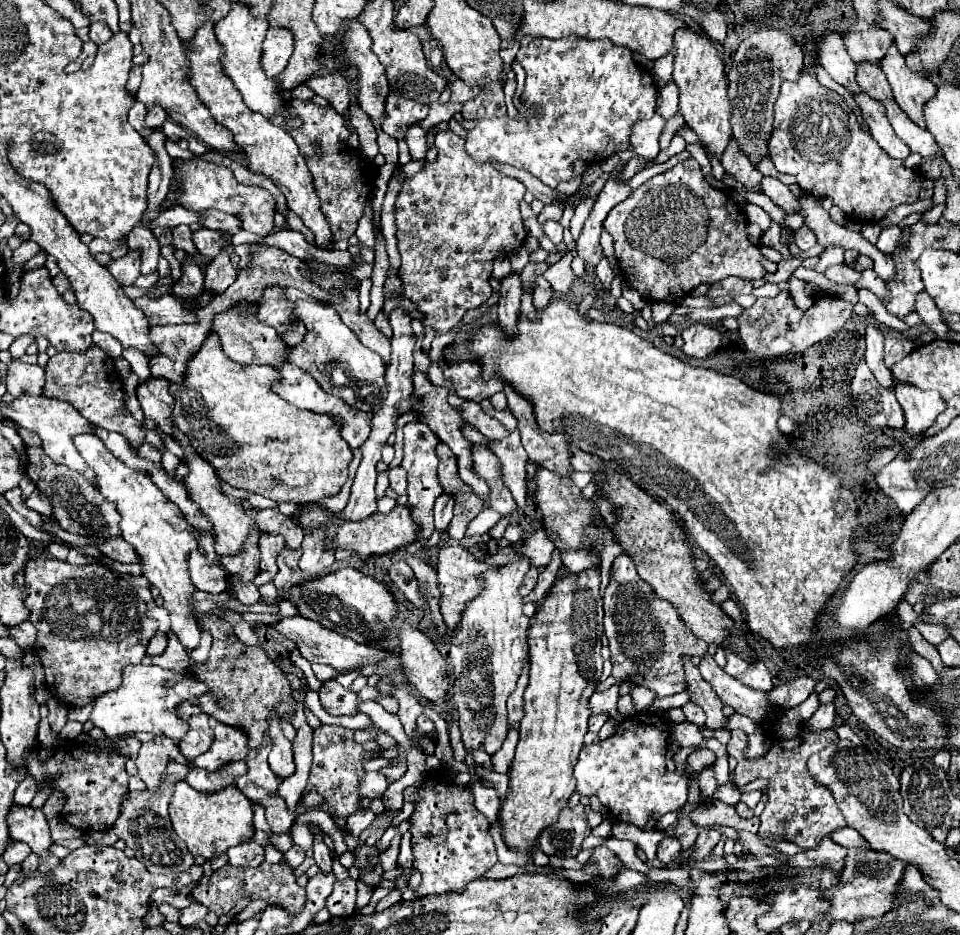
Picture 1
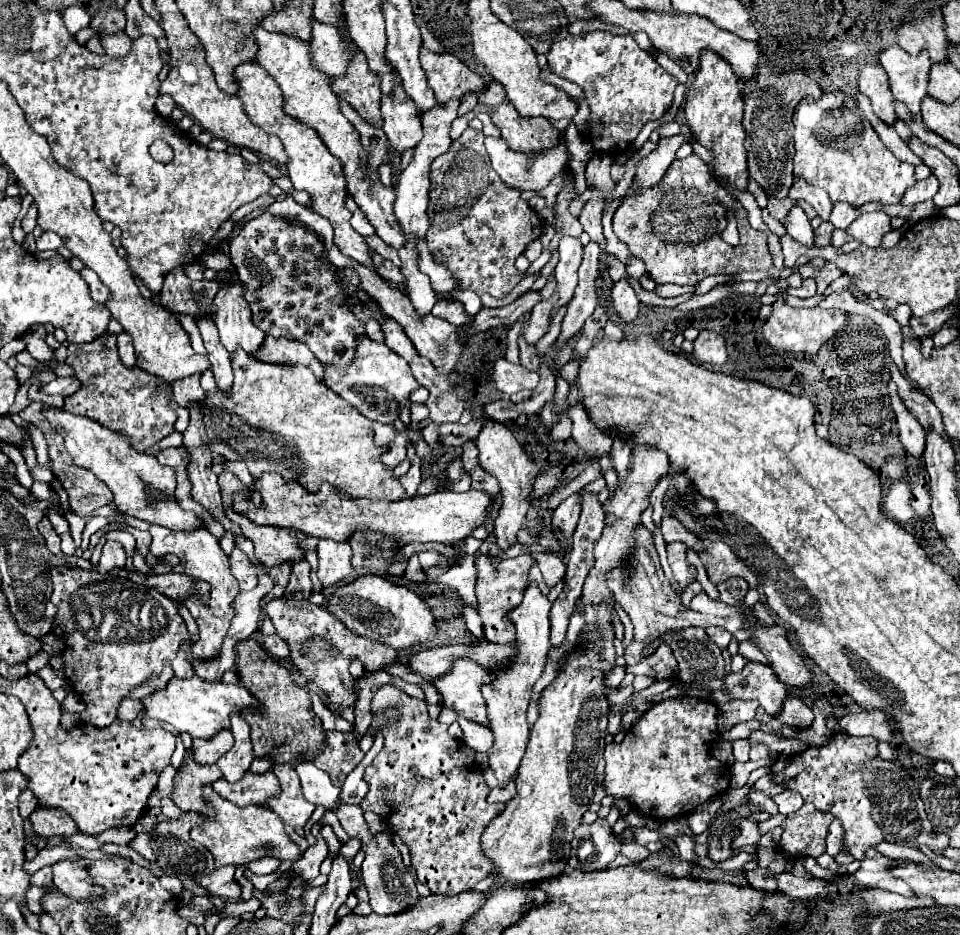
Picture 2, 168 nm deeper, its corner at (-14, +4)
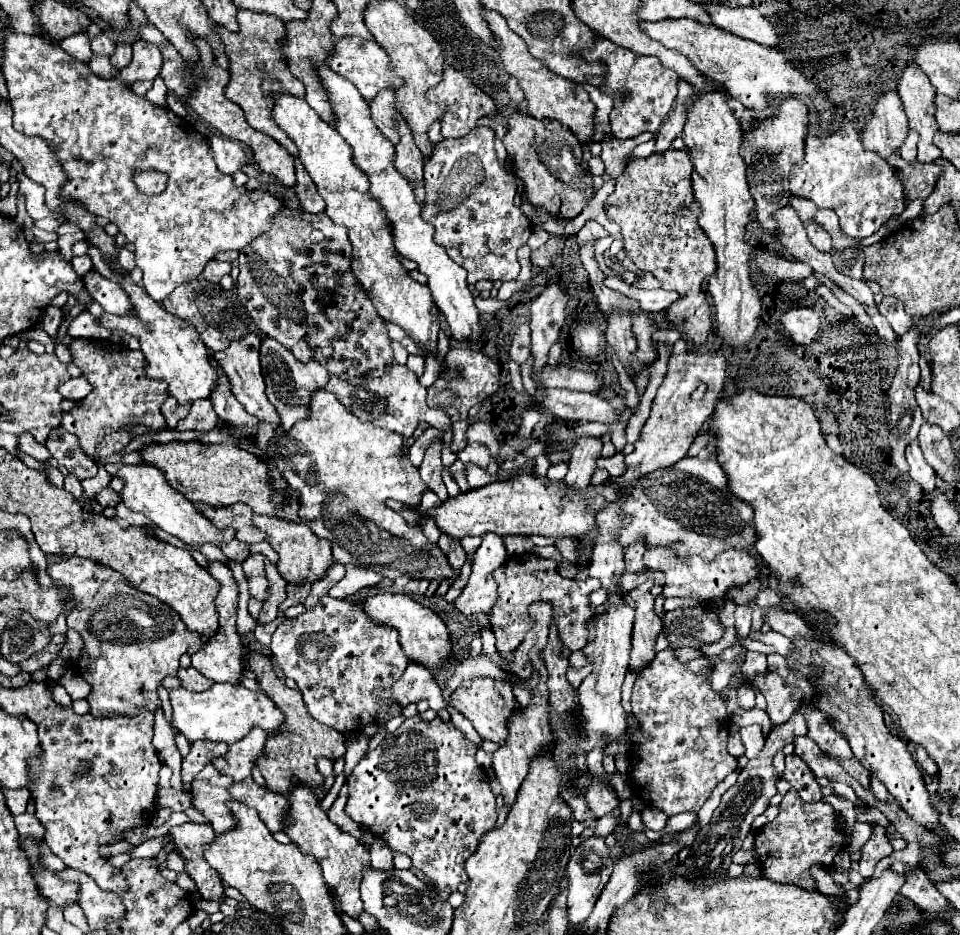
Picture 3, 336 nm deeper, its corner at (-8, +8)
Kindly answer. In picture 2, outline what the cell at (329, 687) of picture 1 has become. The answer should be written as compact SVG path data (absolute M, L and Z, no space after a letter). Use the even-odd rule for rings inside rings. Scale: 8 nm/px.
M384 685L372 697L372 713L384 713L388 707L398 707L402 713L400 721L390 721L384 729L384 749L364 771L364 781L368 783L368 793L360 803L360 809L374 811L384 819L390 833L396 833L402 843L408 845L412 865L418 873L418 881L438 895L458 895L470 891L478 881L492 873L492 861L484 857L480 849L480 835L488 823L504 811L502 803L488 803L486 797L490 787L474 761L474 751L462 741L450 737L448 725L430 719L426 711L426 701L412 699L394 685Z

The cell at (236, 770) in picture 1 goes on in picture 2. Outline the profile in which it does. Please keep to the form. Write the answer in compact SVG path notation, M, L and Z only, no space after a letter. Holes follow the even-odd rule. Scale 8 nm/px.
M266 771L264 775L254 775L254 773L246 773L242 781L238 783L228 783L224 779L216 781L214 791L232 801L238 807L244 805L264 805L268 797L276 797L276 793L280 793L280 783L276 781L276 775L272 771Z

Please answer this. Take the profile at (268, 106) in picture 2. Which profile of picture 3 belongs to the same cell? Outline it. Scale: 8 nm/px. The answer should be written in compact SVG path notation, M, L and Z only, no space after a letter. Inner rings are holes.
M272 93L270 97L274 101L272 119L298 147L298 159L324 199L326 215L334 221L334 225L344 225L348 229L348 239L352 243L352 271L366 289L378 315L400 325L412 341L424 347L428 353L434 353L440 331L440 321L436 317L438 307L430 297L430 289L412 281L406 269L400 265L398 253L390 241L390 229L382 225L382 213L378 213L378 205L366 197L366 175L358 173L358 169L352 165L350 147L344 145L340 133L322 121L302 97L294 97L290 93Z

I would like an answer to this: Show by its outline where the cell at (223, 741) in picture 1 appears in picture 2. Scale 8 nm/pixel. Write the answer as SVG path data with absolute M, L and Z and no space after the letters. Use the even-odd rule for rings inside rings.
M232 715L232 735L234 735L236 743L228 753L224 753L218 759L218 767L224 773L226 781L236 783L244 777L244 773L248 771L248 767L254 759L252 741L250 741L250 725L238 715Z

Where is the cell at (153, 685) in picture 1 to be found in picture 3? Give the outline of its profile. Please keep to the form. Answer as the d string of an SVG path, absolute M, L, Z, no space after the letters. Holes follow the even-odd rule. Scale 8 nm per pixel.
M214 683L210 689L202 693L194 693L184 687L170 689L170 703L172 703L172 725L188 741L208 739L232 745L240 741L252 727L260 727L268 733L274 733L284 721L284 715L262 691L250 691L242 685L232 683Z

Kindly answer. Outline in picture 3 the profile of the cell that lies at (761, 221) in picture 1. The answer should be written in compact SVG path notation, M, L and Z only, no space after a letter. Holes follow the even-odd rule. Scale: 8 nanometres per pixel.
M848 119L830 135L806 135L804 161L792 167L790 193L812 199L818 207L834 209L842 231L856 239L876 233L890 215L900 215L904 211L900 173L890 169L886 159L878 153L862 147L860 131L854 127L854 121Z

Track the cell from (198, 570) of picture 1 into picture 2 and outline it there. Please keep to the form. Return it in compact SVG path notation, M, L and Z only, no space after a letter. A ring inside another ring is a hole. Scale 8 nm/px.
M238 547L230 555L230 571L238 579L240 591L250 591L250 589L254 589L258 585L256 567L252 565L250 557L244 551L240 551Z

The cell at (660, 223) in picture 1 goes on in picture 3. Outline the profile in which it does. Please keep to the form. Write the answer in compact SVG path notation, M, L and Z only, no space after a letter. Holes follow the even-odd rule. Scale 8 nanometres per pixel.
M668 149L666 153L630 161L616 179L616 191L606 199L604 211L620 225L624 247L634 265L660 279L662 289L678 293L679 298L664 312L665 320L686 333L688 341L700 345L711 331L712 312L700 288L716 273L716 253L698 225L702 207L694 197L690 173L692 161L688 151Z

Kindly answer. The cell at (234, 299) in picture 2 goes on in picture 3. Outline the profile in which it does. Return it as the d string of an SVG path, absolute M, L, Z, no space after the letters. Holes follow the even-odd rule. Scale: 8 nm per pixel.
M248 333L242 339L232 341L226 349L214 353L214 359L218 361L218 365L224 369L224 373L230 379L232 391L238 397L238 401L246 407L246 411L258 419L264 419L272 425L278 425L280 417L274 409L274 405L266 399L264 395L264 379L262 379L262 371L260 371L260 361L258 361L258 349L260 349L260 337L256 333Z

